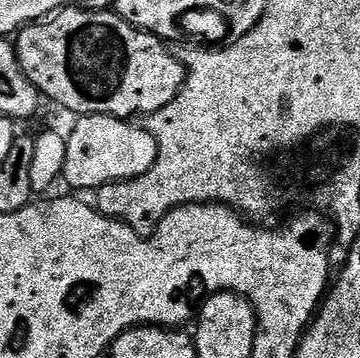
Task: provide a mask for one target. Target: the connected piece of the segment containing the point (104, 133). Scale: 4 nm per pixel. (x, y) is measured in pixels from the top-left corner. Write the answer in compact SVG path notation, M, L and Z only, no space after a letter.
M85 114L77 117L75 122L72 134L67 135L68 147L62 178L76 190L95 192L112 182L126 182L142 176L160 156L154 136L143 125L112 118L109 114Z

